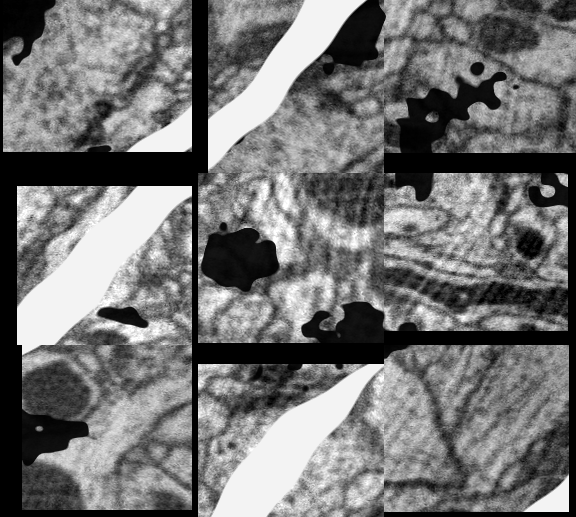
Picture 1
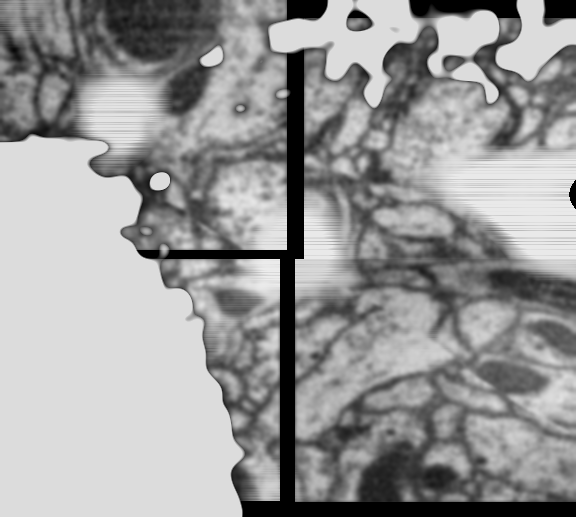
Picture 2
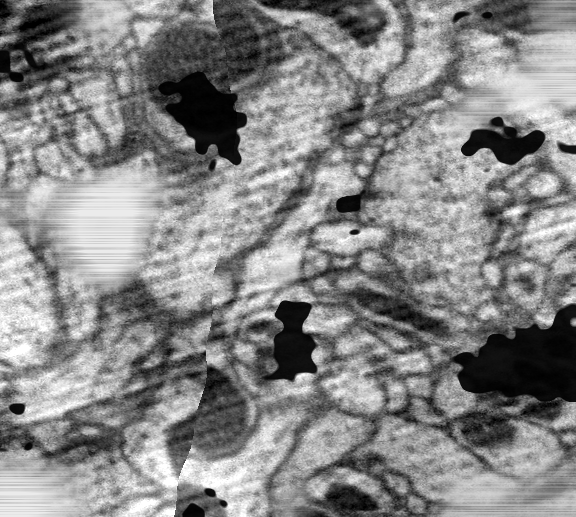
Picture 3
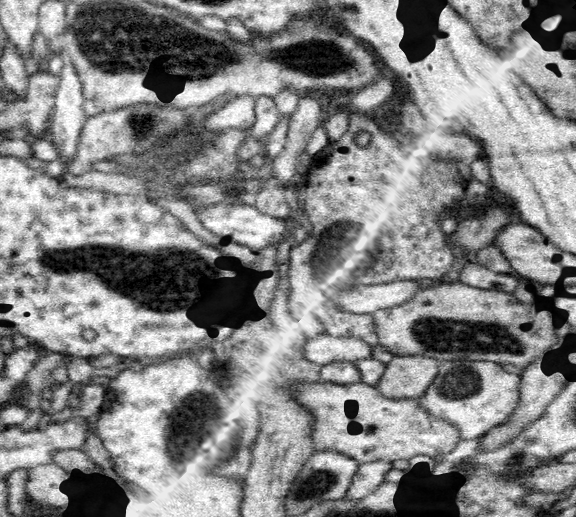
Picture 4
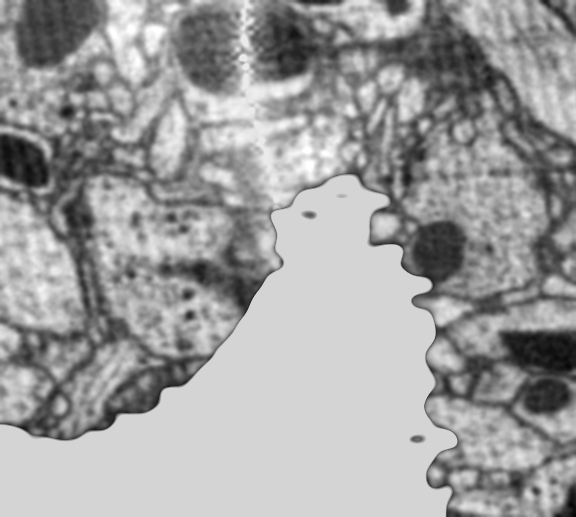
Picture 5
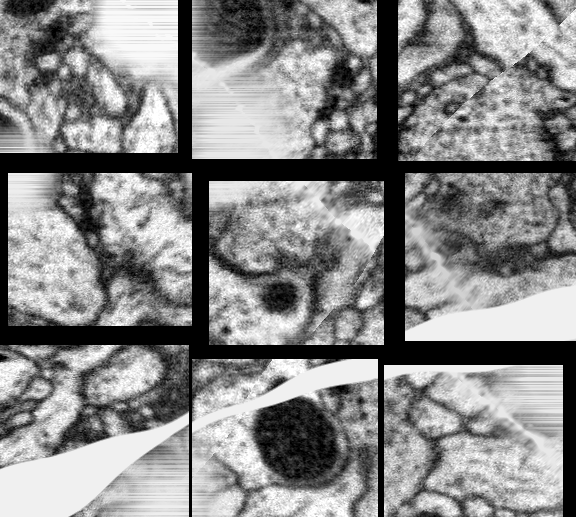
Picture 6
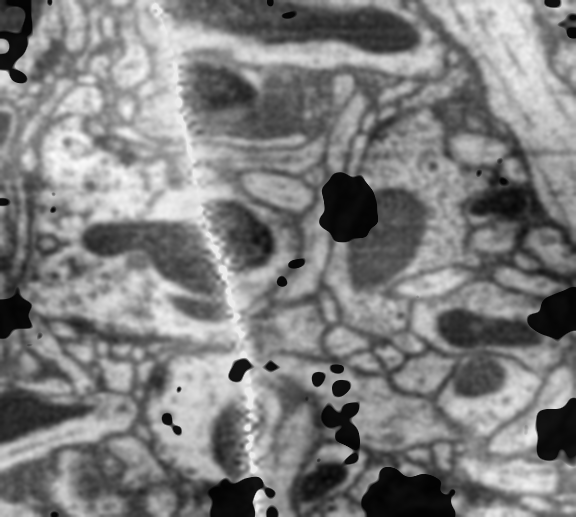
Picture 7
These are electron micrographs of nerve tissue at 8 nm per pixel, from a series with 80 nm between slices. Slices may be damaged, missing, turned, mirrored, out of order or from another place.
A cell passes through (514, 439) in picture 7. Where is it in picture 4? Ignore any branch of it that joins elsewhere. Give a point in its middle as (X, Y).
(542, 380)

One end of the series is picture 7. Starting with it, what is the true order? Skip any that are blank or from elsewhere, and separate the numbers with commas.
7, 4, 5, 6, 3, 1, 2

